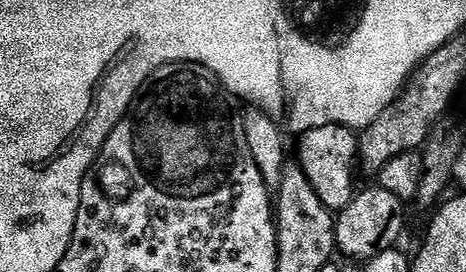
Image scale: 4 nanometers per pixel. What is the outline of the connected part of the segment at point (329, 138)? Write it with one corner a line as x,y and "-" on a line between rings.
319,125
313,131
302,134
298,140
297,164
301,171
305,171
305,179
313,183
317,199
321,199
321,203
332,211
349,207
357,192
355,173
359,160
359,139
356,130
345,125

